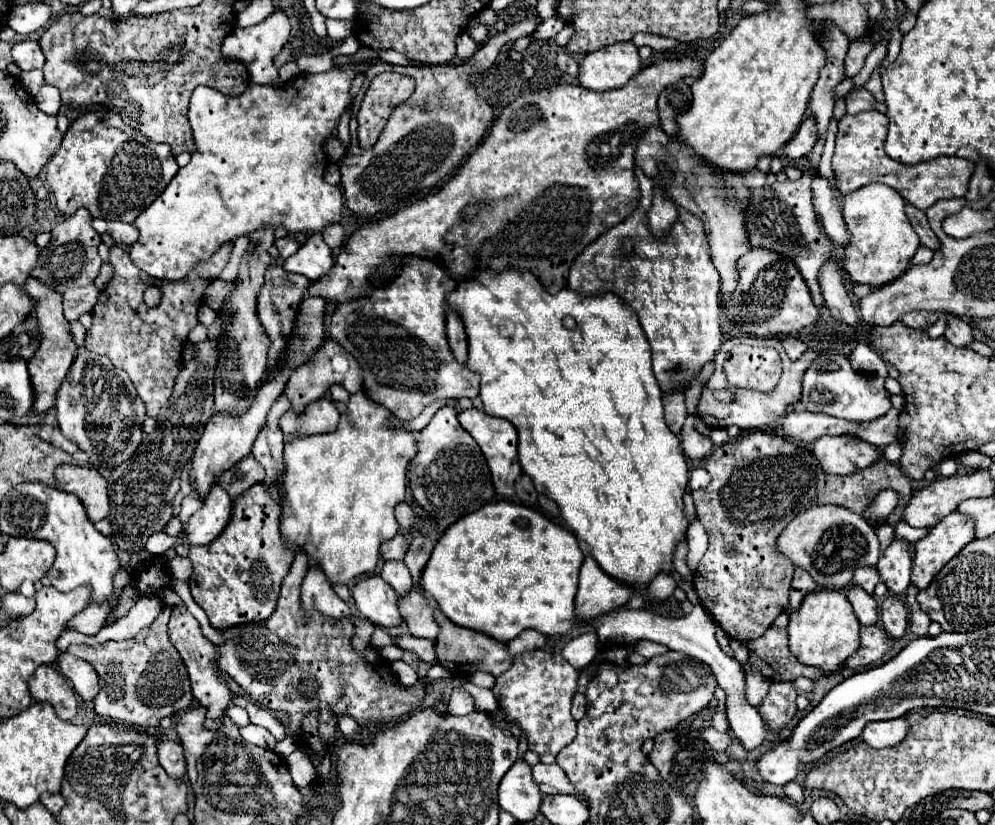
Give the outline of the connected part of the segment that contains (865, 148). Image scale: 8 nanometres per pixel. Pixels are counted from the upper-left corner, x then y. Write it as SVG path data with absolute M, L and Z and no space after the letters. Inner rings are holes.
M877 110L859 112L855 116L845 114L841 118L839 132L837 132L837 146L833 154L833 172L837 174L839 190L843 196L871 182L883 182L887 186L893 186L915 208L927 210L929 206L933 206L933 202L941 198L951 200L951 198L963 198L967 194L969 180L975 168L971 160L941 156L931 162L901 164L885 154L887 126L889 126L887 116Z

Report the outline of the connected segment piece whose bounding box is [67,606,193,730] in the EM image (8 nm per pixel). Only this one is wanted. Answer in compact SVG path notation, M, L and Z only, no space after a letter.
M165 606L165 610L155 618L155 622L147 628L143 628L135 638L125 640L125 642L105 642L105 644L97 644L97 646L69 646L67 652L89 662L97 674L99 674L99 684L101 684L101 692L95 696L93 704L95 704L95 712L99 716L107 716L115 722L123 722L127 726L135 726L141 730L147 730L149 726L157 728L159 722L165 716L175 714L177 710L185 710L193 696L191 690L187 690L187 670L185 664L181 660L181 656L177 654L175 646L169 642L169 634L167 634L167 622L169 622L169 614L171 608Z

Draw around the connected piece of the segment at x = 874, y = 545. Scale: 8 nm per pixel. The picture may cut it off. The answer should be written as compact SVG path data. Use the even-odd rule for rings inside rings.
M831 504L799 512L781 532L777 546L795 566L805 568L821 588L845 588L851 584L857 568L875 566L881 554L875 530L861 516Z

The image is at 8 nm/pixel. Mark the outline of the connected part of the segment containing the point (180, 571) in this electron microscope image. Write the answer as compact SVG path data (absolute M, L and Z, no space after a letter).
M175 556L173 560L169 560L169 572L173 578L179 578L179 580L187 580L193 572L191 568L191 562L187 558L181 558L181 556Z

